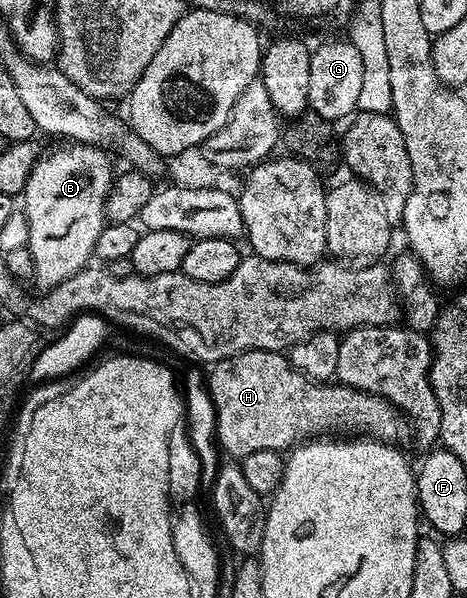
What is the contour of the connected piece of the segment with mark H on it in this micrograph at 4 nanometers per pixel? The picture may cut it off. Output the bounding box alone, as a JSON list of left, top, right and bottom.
[207,351,415,457]

